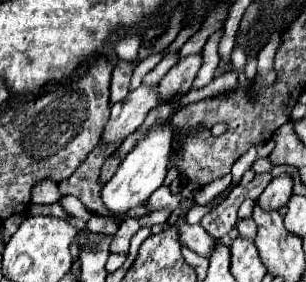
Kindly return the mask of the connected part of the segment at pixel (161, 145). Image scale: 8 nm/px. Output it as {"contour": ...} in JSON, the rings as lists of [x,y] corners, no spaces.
{"contour":[[[156,123],[144,139],[136,143],[136,147],[126,155],[120,163],[116,175],[102,187],[102,203],[108,209],[110,217],[122,221],[130,209],[140,207],[164,181],[168,171],[168,155],[172,145],[172,131],[166,123]]]}

